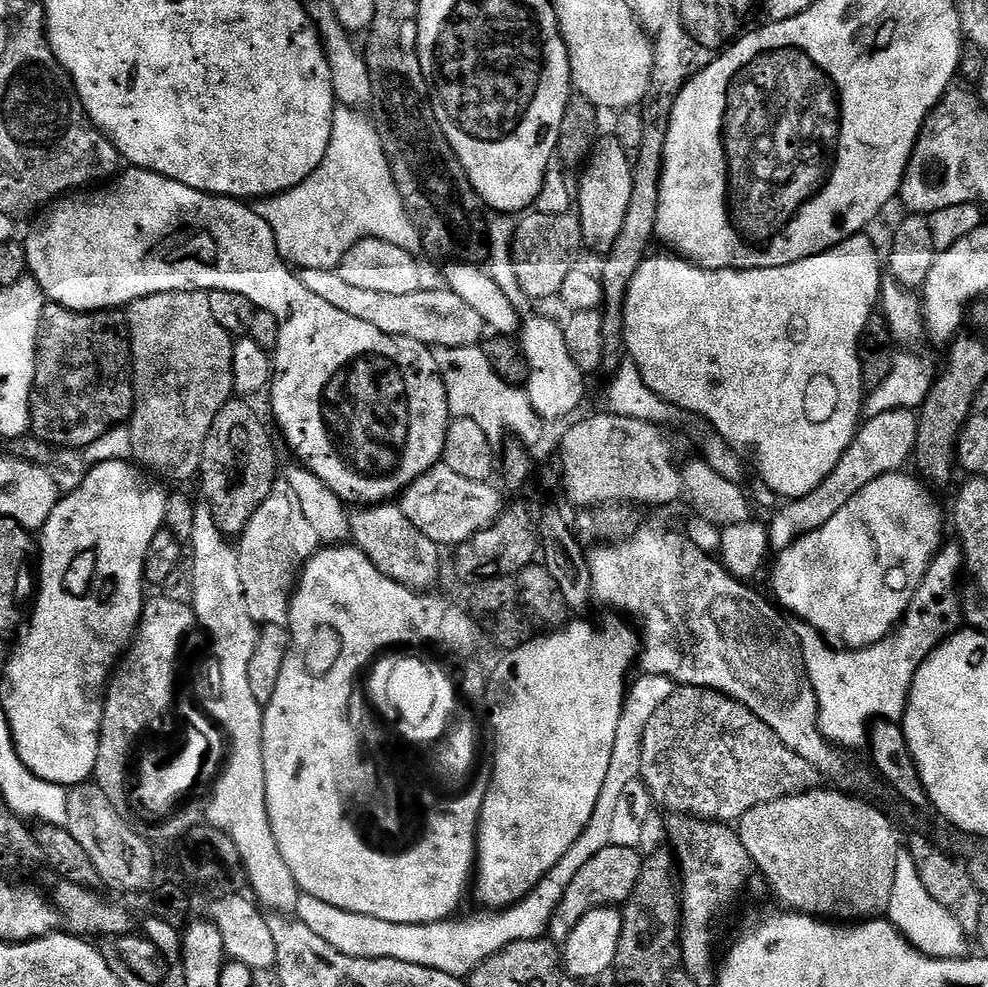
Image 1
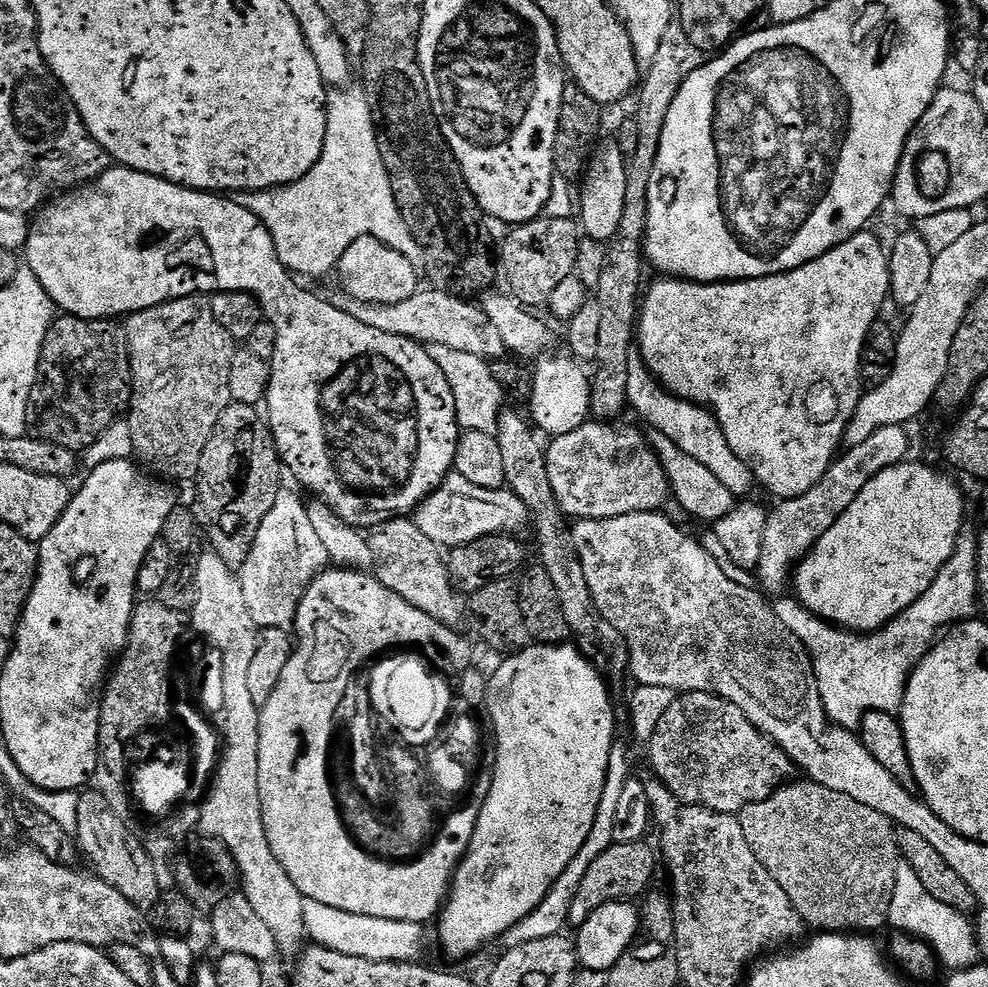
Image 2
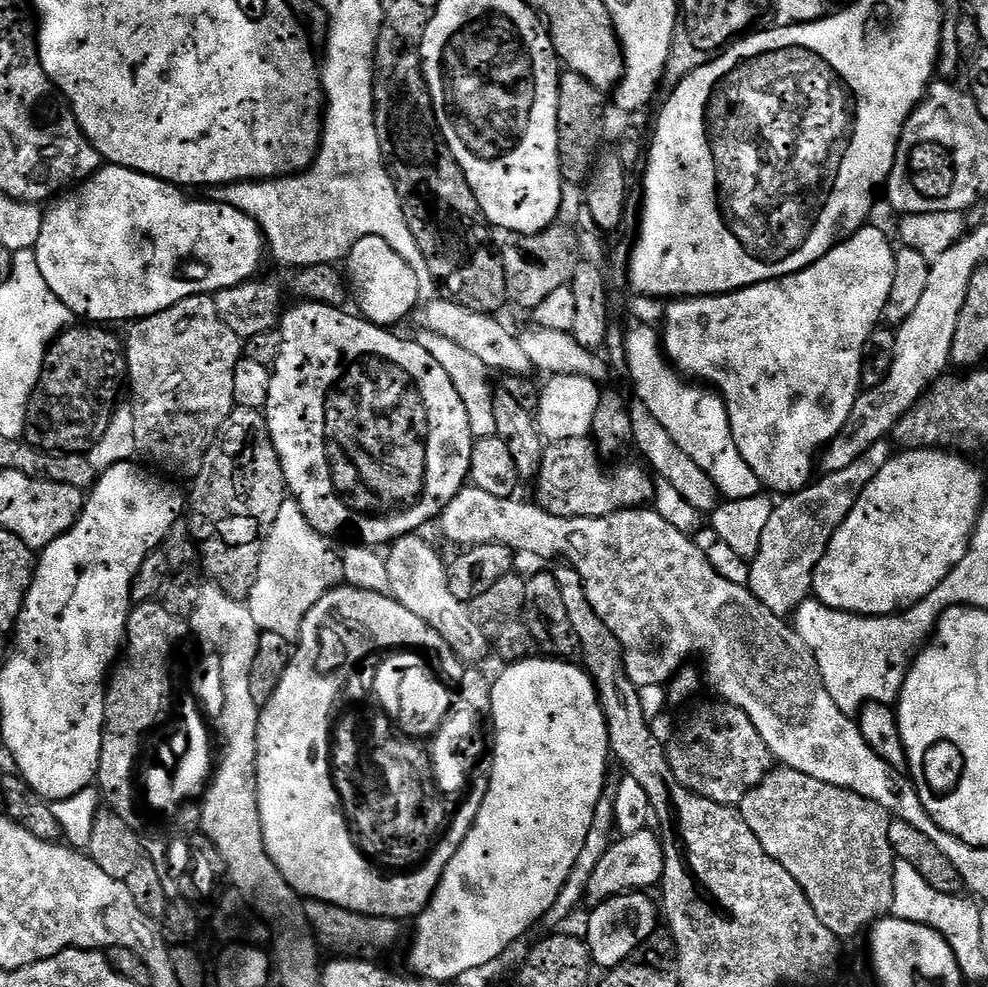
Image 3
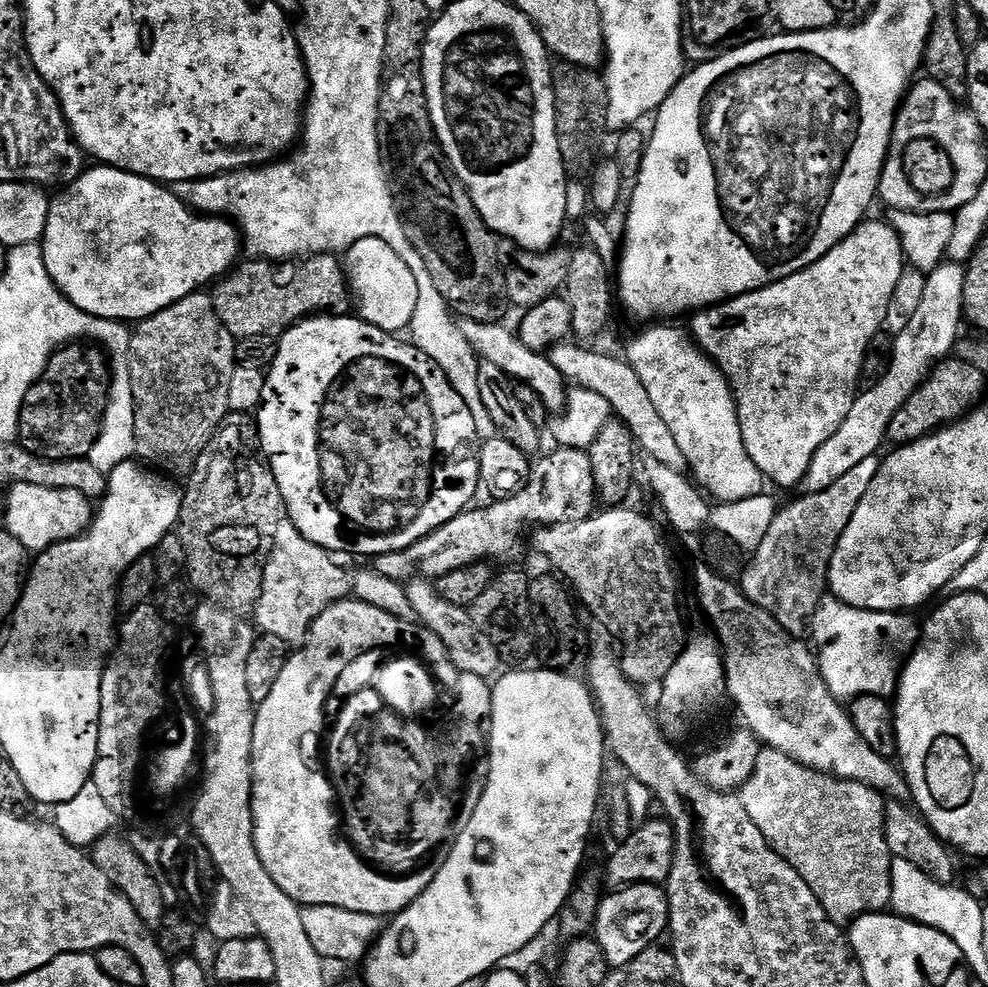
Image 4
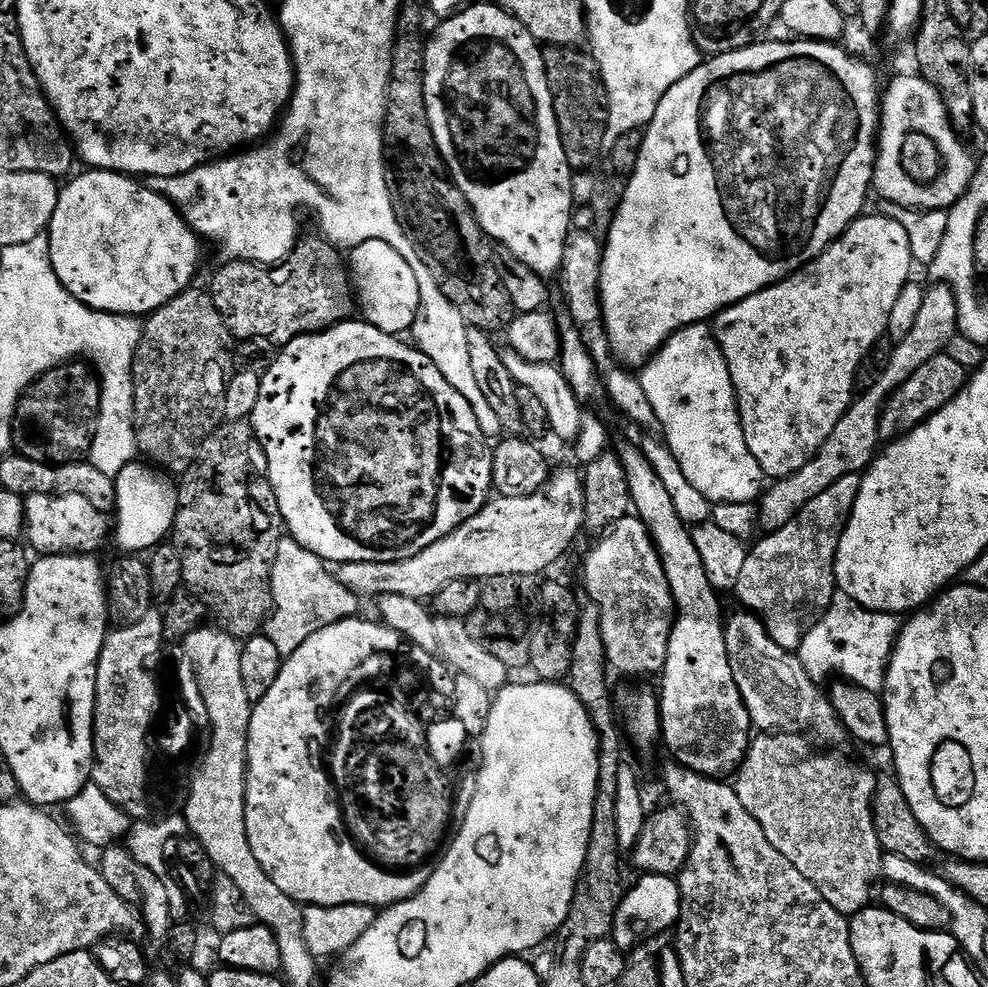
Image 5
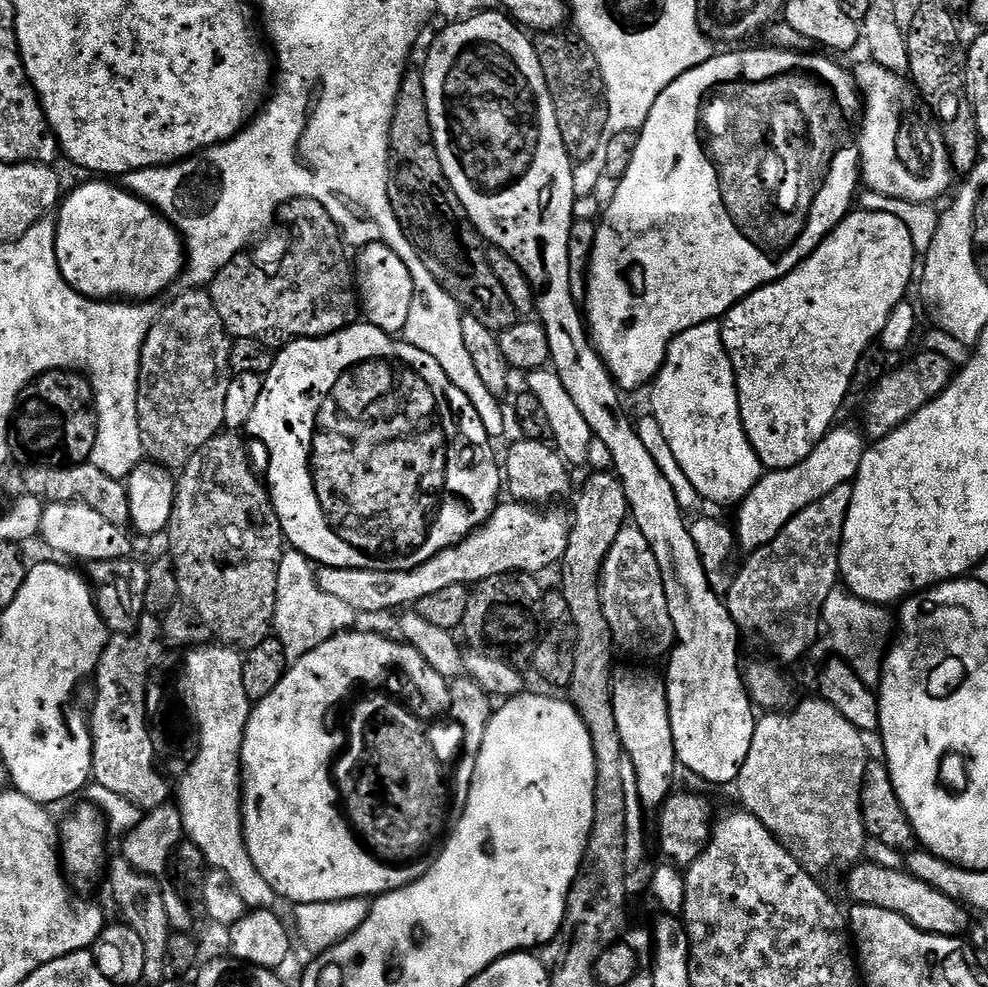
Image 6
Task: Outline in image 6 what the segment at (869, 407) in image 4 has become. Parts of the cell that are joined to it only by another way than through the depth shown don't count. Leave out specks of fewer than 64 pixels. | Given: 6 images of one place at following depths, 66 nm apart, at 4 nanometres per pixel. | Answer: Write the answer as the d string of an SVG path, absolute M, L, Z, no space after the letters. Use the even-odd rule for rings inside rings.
M833 427L831 432L827 432L822 442L814 446L810 458L806 458L798 466L790 466L777 472L765 471L754 490L750 490L748 497L740 501L740 513L736 516L734 531L735 539L740 548L745 548L745 553L751 554L778 538L778 534L799 512L818 502L818 498L826 498L830 490L838 490L838 486L855 481L866 451L866 436L859 427L840 427Z

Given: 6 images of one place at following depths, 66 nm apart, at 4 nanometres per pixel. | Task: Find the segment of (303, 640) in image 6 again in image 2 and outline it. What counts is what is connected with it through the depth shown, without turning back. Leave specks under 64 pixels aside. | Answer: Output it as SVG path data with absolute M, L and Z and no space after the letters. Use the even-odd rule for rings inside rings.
M281 490L270 514L262 518L256 541L238 572L242 594L246 594L246 606L250 606L250 618L254 618L257 629L291 629L306 590L329 564L328 551L310 522L305 501Z

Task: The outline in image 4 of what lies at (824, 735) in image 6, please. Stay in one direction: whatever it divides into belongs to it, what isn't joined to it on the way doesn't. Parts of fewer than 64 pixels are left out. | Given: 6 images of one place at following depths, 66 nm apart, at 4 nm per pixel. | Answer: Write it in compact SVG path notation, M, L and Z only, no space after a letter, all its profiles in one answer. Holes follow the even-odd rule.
M764 746L754 762L754 772L738 795L742 806L746 806L746 814L750 814L750 822L762 830L762 838L766 838L768 845L798 870L802 882L814 890L818 902L822 902L826 914L835 924L851 925L859 916L883 912L891 905L894 857L886 846L884 833L886 800L876 789L862 782L839 780L827 772L807 768L778 749Z

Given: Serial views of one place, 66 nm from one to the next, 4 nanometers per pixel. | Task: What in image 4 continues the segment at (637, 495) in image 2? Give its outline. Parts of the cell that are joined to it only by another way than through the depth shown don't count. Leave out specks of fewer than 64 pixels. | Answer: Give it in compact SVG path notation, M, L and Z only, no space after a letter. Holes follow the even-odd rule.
M561 447L555 451L549 456L541 455L541 460L532 464L528 483L515 496L497 499L497 504L489 508L473 507L461 512L437 532L431 532L419 540L407 552L391 552L375 557L374 571L399 582L411 581L415 568L420 568L424 575L421 577L424 578L449 576L454 570L468 568L471 564L510 559L520 548L520 531L527 524L559 526L588 520L597 511L598 497L594 486L594 470L590 470L587 451L583 448Z

